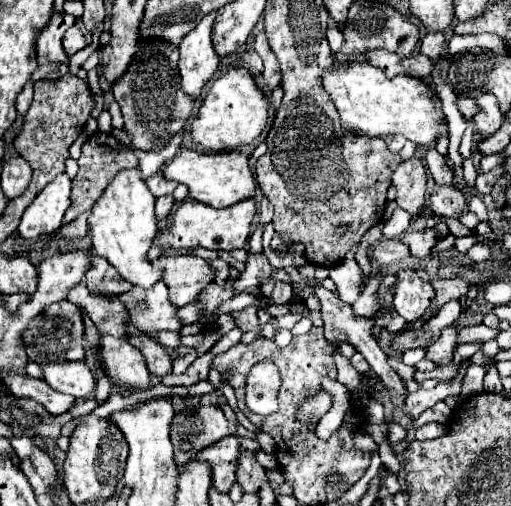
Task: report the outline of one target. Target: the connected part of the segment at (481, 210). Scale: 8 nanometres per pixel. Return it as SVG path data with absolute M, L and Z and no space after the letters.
M472 196L468 204L468 211L477 215L480 221L490 224L487 216L487 209L484 203L477 196Z

